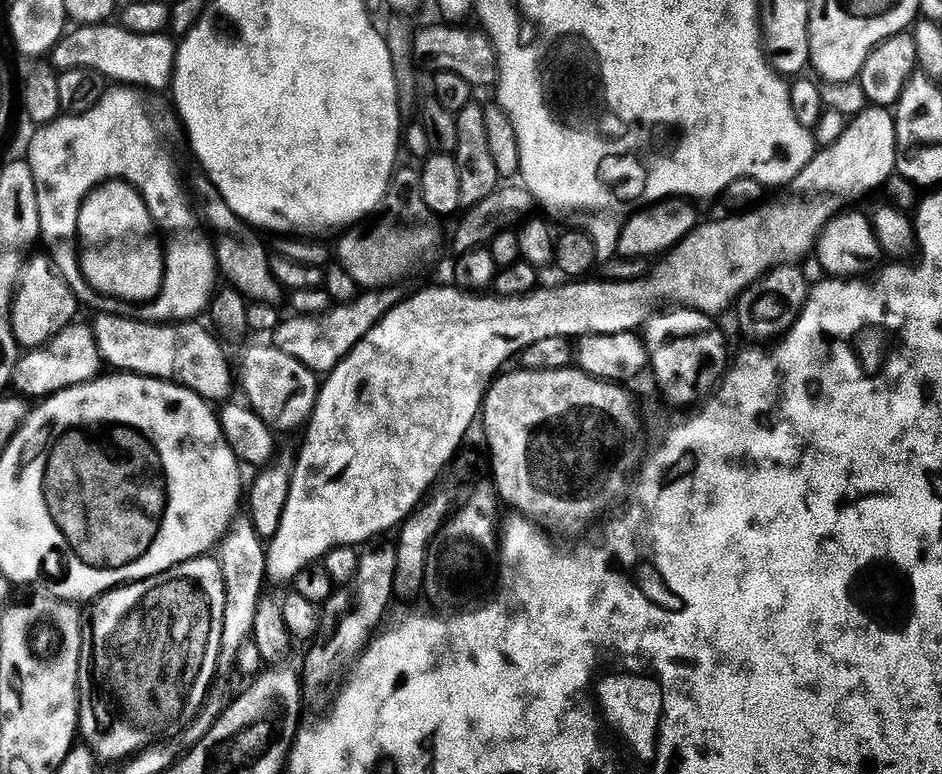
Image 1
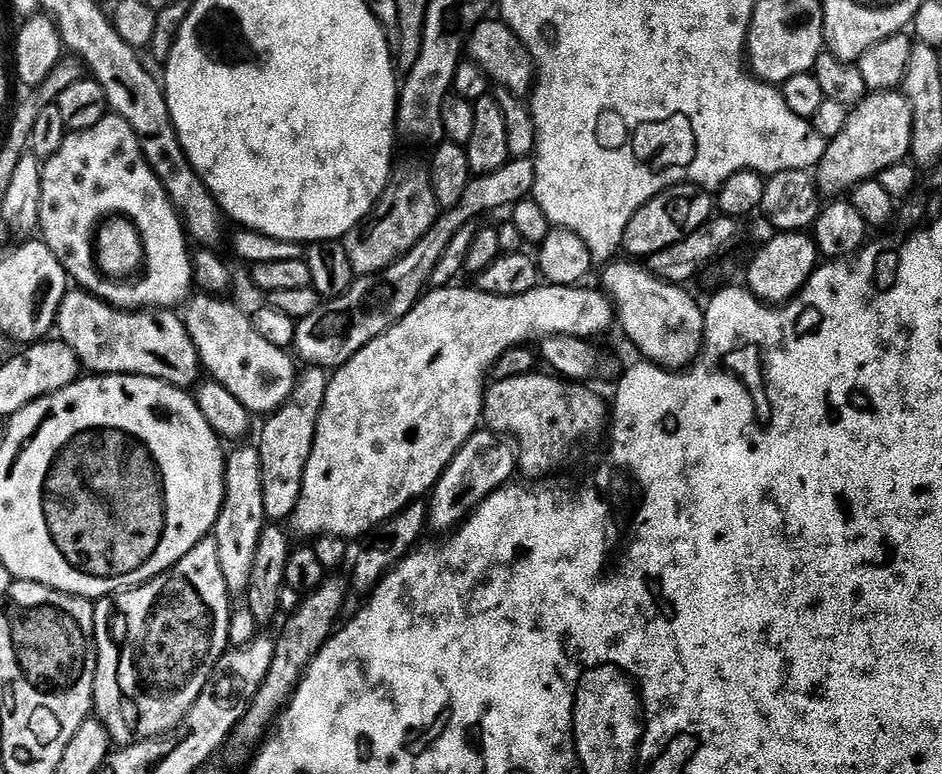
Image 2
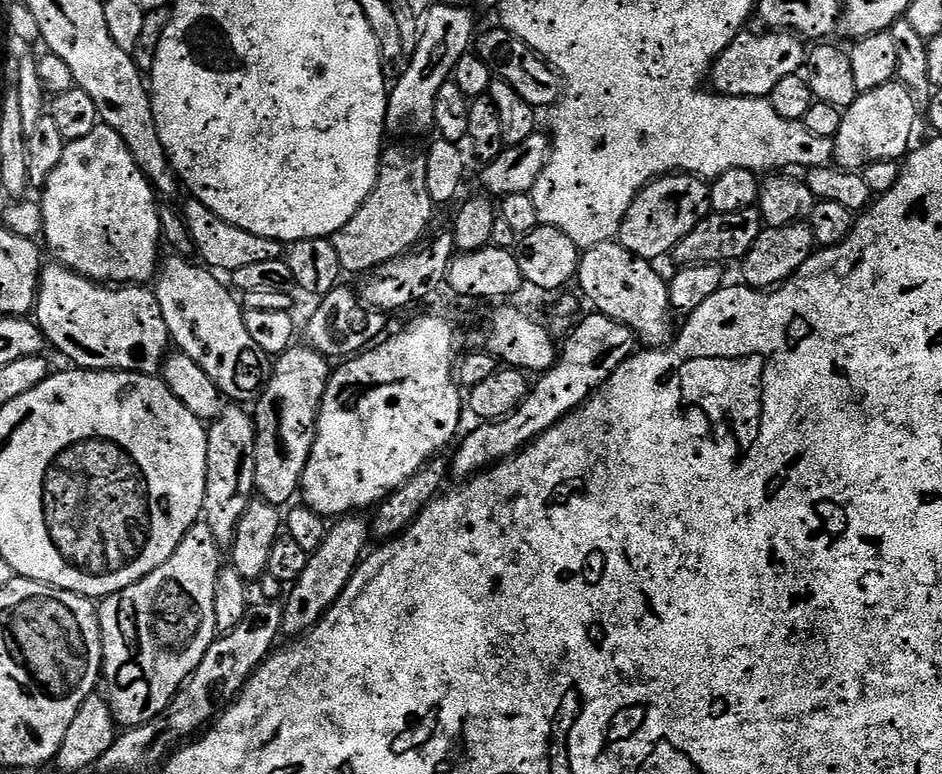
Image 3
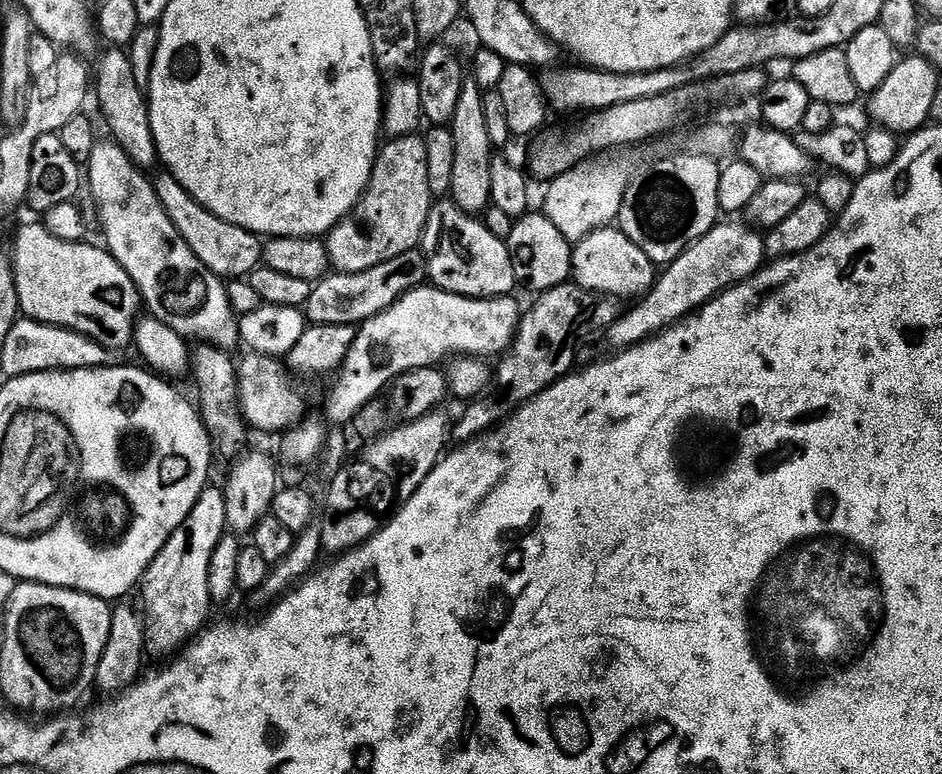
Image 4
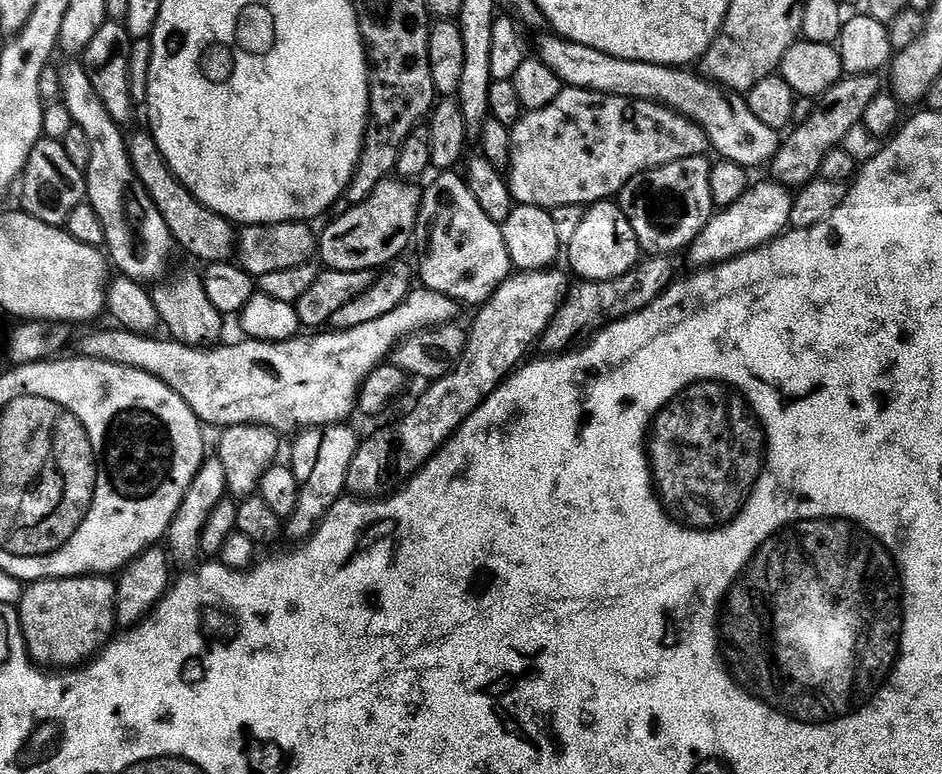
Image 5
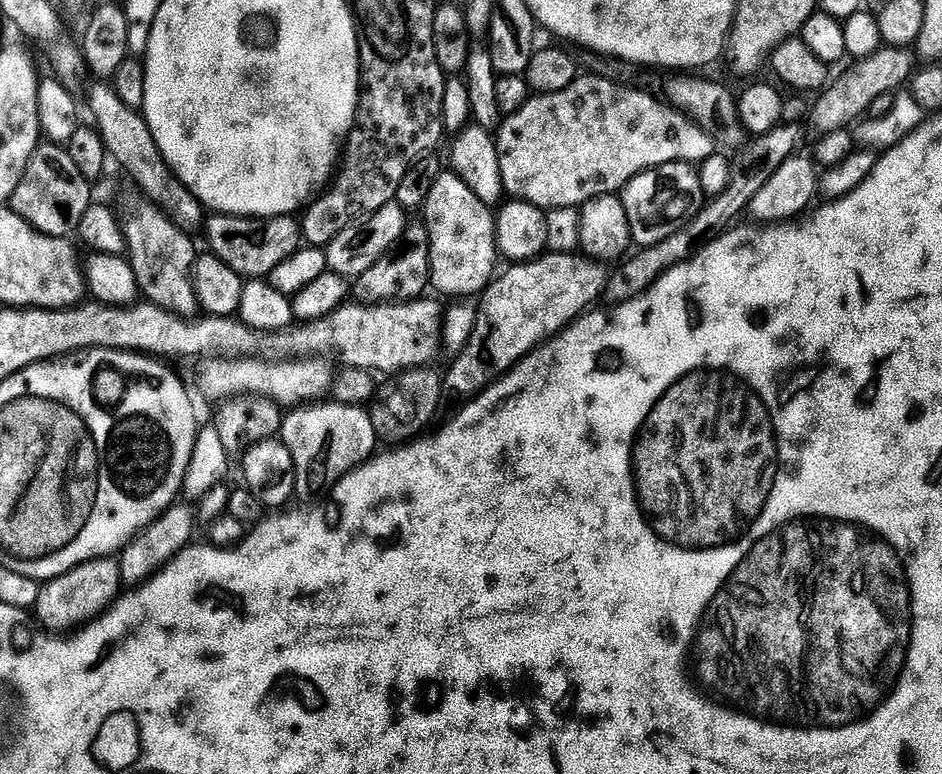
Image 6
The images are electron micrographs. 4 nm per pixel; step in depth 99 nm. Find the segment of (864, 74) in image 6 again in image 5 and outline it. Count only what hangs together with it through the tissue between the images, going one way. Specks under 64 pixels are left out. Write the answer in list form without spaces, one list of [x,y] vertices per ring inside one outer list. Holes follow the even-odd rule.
[[[876,74],[845,75],[844,79],[830,86],[830,90],[826,90],[826,94],[815,101],[815,108],[810,118],[802,125],[793,127],[787,133],[789,136],[783,137],[780,149],[770,161],[770,168],[776,171],[775,179],[792,190],[799,190],[810,181],[817,179],[826,154],[833,148],[843,145],[846,134],[850,134],[850,130],[854,130],[854,126],[861,123],[870,102],[882,92],[880,79],[881,77]]]

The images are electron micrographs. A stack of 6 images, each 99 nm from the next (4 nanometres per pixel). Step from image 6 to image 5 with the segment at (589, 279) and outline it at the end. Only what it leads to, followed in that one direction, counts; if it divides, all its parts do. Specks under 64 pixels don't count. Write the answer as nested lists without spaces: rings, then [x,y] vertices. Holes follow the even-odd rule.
[[[556,271],[513,274],[502,281],[500,289],[487,302],[479,305],[480,313],[472,329],[466,332],[466,343],[452,371],[440,380],[431,381],[408,416],[402,417],[393,428],[384,428],[359,445],[349,466],[346,487],[349,493],[358,490],[358,498],[376,498],[383,493],[380,491],[384,484],[395,482],[399,472],[404,478],[415,476],[464,425],[466,418],[482,406],[484,399],[521,367],[523,356],[535,340],[537,343],[543,337],[570,291],[567,278]]]

